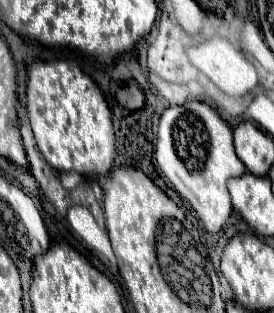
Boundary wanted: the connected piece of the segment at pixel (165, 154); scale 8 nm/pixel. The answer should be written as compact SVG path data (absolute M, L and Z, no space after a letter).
M197 100L185 102L183 106L169 106L159 120L155 158L165 178L181 198L193 206L205 230L219 232L233 210L227 180L247 172L233 150L233 132L229 124L209 104Z

